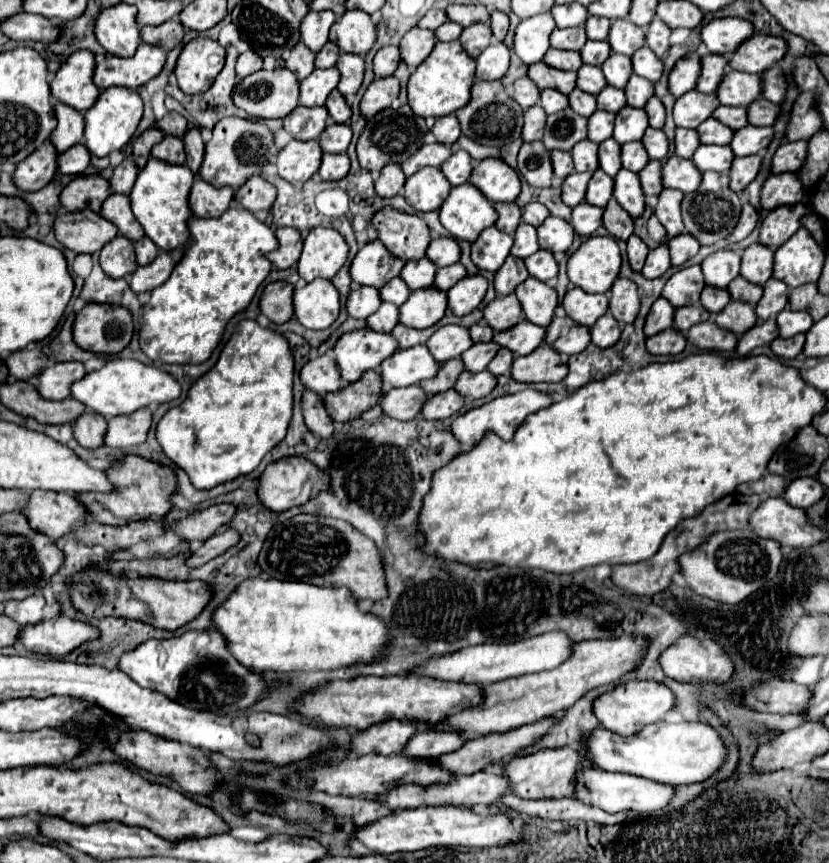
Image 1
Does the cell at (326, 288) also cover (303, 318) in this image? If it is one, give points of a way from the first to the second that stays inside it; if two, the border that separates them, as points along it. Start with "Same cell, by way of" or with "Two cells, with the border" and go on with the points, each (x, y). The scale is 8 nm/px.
Same cell, by way of (316, 292)

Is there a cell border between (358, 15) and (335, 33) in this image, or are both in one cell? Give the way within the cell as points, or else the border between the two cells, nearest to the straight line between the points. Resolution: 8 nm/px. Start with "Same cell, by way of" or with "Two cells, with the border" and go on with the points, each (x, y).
Same cell, by way of (333, 30)

